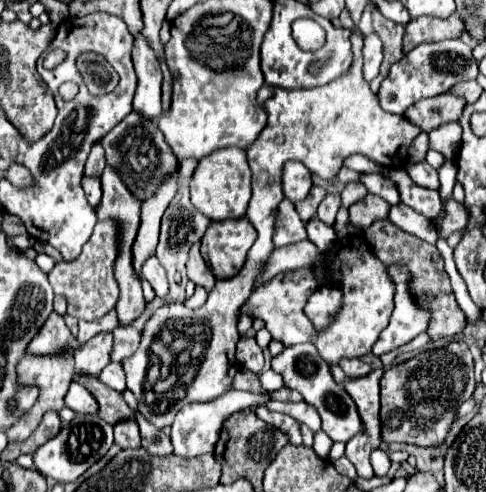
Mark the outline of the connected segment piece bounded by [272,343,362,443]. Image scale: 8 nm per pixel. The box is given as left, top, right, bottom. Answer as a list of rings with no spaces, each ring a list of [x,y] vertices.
[[[300,343],[300,345],[292,345],[288,349],[284,349],[278,357],[272,359],[272,369],[282,377],[284,385],[290,389],[296,389],[306,403],[312,403],[322,419],[322,431],[332,439],[332,441],[350,441],[352,435],[356,435],[358,431],[362,431],[360,425],[360,417],[356,413],[356,405],[352,401],[352,397],[346,393],[346,389],[342,385],[338,385],[332,375],[330,375],[330,367],[326,365],[326,361],[316,353],[316,349],[308,343]]]

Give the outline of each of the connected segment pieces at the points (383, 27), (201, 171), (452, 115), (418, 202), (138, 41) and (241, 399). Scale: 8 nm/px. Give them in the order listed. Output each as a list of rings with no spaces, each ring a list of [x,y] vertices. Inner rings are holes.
[[[372,9],[372,25],[374,25],[374,33],[380,37],[384,49],[384,61],[380,65],[380,75],[370,83],[372,91],[380,89],[380,81],[384,81],[388,77],[390,67],[400,61],[400,57],[404,57],[402,51],[402,37],[404,37],[404,25],[394,23],[390,19],[386,19],[378,9]]]
[[[238,147],[216,149],[198,161],[198,167],[190,181],[192,203],[200,213],[204,213],[212,221],[242,217],[250,201],[250,179],[252,173],[246,161],[246,153],[242,149]]]
[[[444,93],[434,99],[424,99],[406,109],[404,117],[412,121],[412,125],[420,127],[424,133],[430,133],[432,129],[450,123],[460,117],[466,103],[462,103],[458,97],[452,97],[450,93]]]
[[[386,169],[384,177],[388,177],[390,181],[396,183],[398,191],[400,191],[400,199],[404,205],[412,207],[416,213],[424,215],[430,221],[436,221],[440,211],[442,211],[442,201],[438,191],[432,189],[424,189],[420,185],[416,185],[408,173],[404,169]]]
[[[142,33],[134,37],[132,63],[138,77],[138,85],[134,93],[134,109],[144,113],[146,117],[156,119],[162,113],[162,107],[160,107],[162,71],[154,49],[150,47],[148,39]]]
[[[234,389],[234,391],[224,393],[224,397],[218,397],[212,403],[188,403],[188,405],[184,405],[178,411],[178,415],[174,419],[174,425],[172,425],[174,453],[178,457],[184,457],[184,459],[194,459],[194,457],[212,453],[214,445],[218,441],[222,423],[224,423],[226,417],[230,417],[230,413],[236,413],[236,411],[246,409],[246,407],[258,407],[260,403],[266,403],[266,401],[270,401],[270,397],[248,393],[248,391],[236,391]]]

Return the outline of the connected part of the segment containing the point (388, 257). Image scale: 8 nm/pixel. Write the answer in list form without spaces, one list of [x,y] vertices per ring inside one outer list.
[[[380,219],[372,223],[368,229],[364,229],[364,239],[372,247],[374,255],[384,263],[384,265],[396,265],[396,267],[406,267],[410,277],[408,277],[408,289],[414,295],[416,303],[424,309],[430,311],[430,323],[428,323],[428,335],[430,341],[446,339],[446,337],[456,337],[462,333],[466,327],[466,315],[456,303],[456,297],[450,287],[450,279],[444,271],[444,261],[434,245],[424,243],[422,239],[404,233],[396,225],[392,225],[388,219]]]

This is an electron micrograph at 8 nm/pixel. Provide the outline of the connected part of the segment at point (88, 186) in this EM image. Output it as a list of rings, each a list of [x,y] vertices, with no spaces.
[[[86,177],[82,181],[82,187],[84,187],[84,193],[86,193],[86,199],[92,207],[96,207],[100,203],[100,197],[102,197],[102,191],[100,191],[100,179],[90,179]]]

